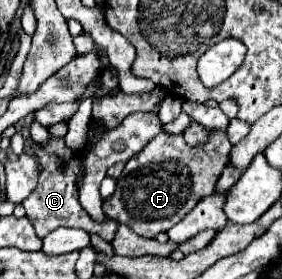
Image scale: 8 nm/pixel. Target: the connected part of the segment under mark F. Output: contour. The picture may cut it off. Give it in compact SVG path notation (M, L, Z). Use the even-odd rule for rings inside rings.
M213 130L207 136L205 144L199 146L189 146L183 138L183 134L169 134L169 132L161 132L159 136L155 136L139 154L135 154L123 168L121 176L117 178L117 188L113 192L111 198L107 198L103 202L103 212L117 220L127 224L135 234L145 236L145 238L155 238L159 232L167 232L169 228L173 228L187 212L191 212L195 208L195 204L213 194L217 180L223 172L223 168L229 164L227 158L231 154L231 142L227 138L225 132L221 130Z

